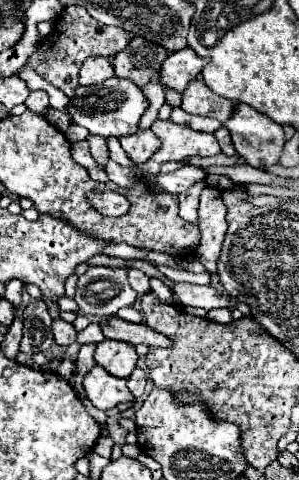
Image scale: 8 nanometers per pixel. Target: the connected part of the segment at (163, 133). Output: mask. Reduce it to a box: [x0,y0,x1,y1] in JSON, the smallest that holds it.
[138,120,220,174]

